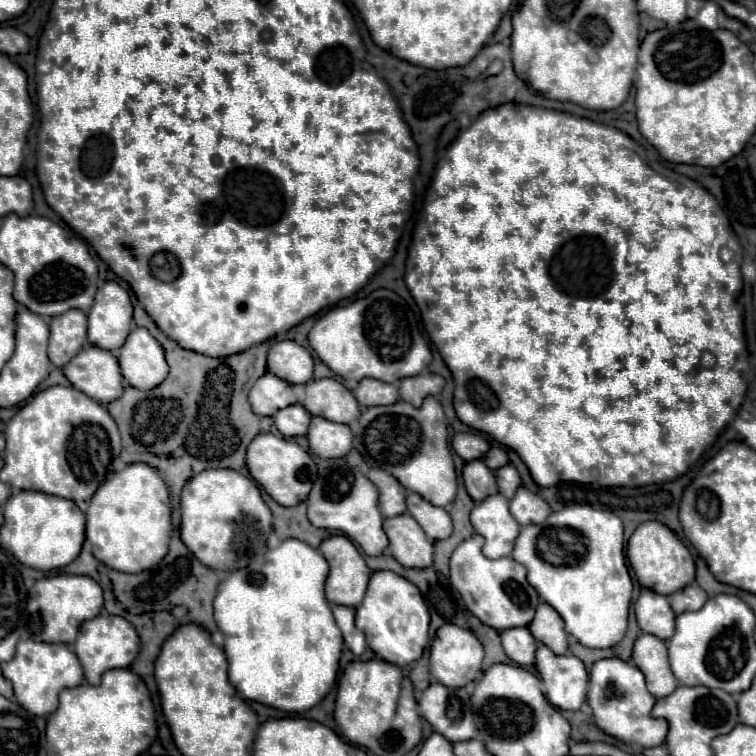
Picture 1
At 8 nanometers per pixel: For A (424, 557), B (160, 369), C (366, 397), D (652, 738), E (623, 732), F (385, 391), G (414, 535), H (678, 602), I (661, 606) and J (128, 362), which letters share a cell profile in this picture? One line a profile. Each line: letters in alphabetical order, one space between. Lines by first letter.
A G
B J
C F
D E
H
I

